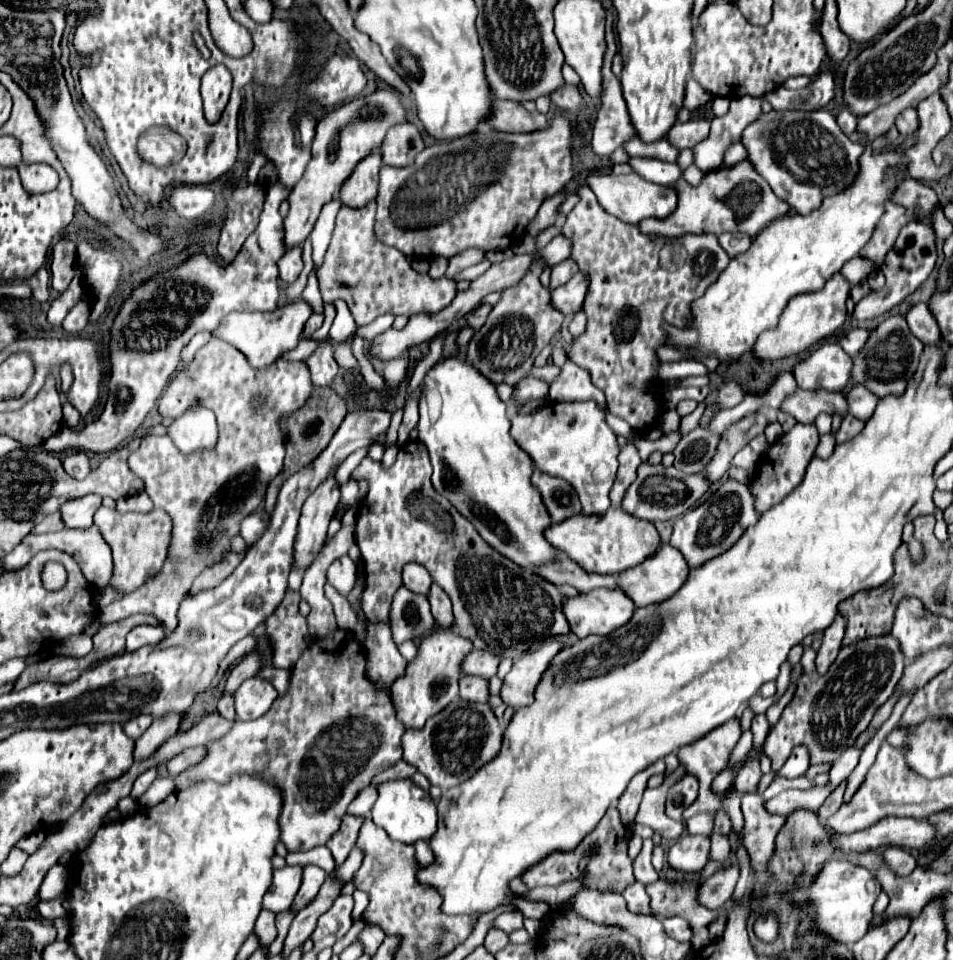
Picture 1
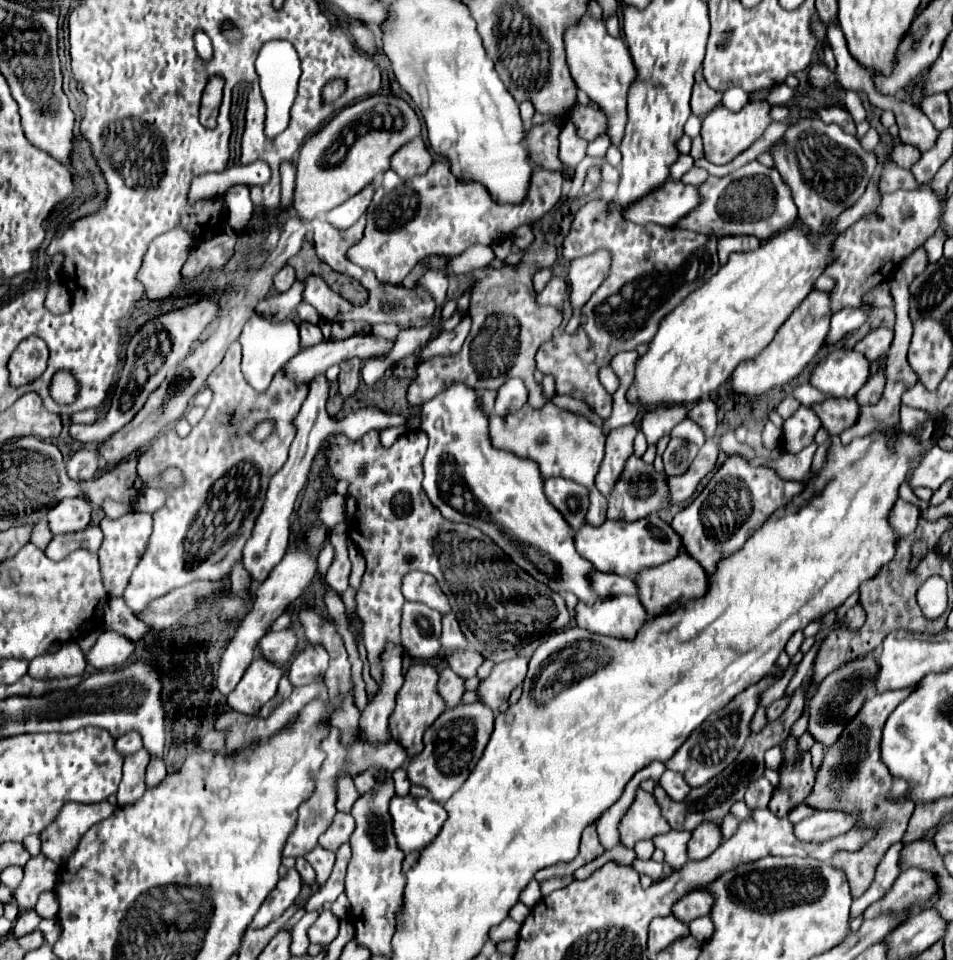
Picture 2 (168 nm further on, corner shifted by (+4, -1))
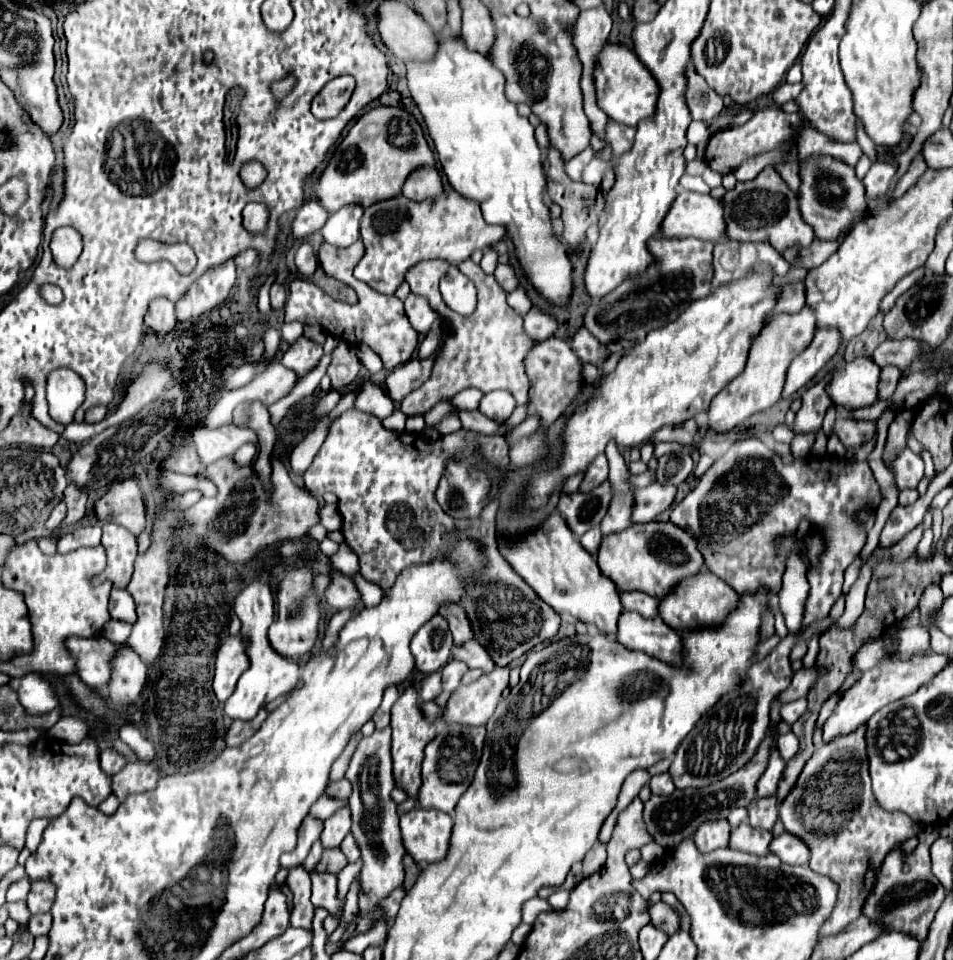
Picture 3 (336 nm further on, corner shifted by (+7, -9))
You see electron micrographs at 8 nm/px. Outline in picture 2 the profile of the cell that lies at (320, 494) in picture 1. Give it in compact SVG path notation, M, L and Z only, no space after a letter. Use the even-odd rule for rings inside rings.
M294 544L286 556L282 558L282 562L270 572L270 576L256 588L254 592L254 602L250 606L250 610L240 618L238 626L236 626L236 634L234 638L228 642L222 660L220 660L220 670L218 670L218 690L222 694L228 694L236 688L236 684L240 682L244 670L250 666L250 662L254 660L254 656L258 654L258 642L260 638L268 632L268 628L272 626L272 622L286 612L286 608L302 596L302 592L306 590L306 586L312 582L316 574L316 560L312 558L312 554L308 552L306 546L302 544Z

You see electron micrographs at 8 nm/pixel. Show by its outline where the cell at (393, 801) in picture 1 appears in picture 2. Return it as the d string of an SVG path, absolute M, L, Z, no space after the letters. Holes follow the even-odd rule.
M410 794L392 798L390 814L394 820L398 846L406 854L424 850L438 836L448 818L444 806L436 800L412 798Z

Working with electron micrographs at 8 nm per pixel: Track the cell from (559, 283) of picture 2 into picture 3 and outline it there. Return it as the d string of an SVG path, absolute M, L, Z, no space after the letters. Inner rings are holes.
M533 306L525 314L523 320L525 320L525 324L523 324L525 332L535 340L545 340L549 336L553 336L555 330L557 330L557 320L551 314L547 314L541 308L537 308L537 306Z

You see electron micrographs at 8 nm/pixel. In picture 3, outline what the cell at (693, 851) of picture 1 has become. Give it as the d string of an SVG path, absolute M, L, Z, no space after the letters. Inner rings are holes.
M713 820L713 822L703 822L695 836L695 846L701 852L709 852L709 850L717 850L721 846L727 846L729 842L729 824L727 820Z

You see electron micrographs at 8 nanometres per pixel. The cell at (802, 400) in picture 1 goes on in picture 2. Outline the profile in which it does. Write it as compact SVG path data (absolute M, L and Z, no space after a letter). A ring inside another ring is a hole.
M828 398L826 402L814 404L812 408L816 410L816 416L822 420L830 436L838 436L842 430L854 426L860 412L860 404L854 398Z

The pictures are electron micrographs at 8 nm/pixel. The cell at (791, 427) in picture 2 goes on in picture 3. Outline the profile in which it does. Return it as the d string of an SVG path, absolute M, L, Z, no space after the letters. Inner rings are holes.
M827 374L823 382L819 382L817 386L809 388L803 394L803 404L795 414L795 426L793 426L795 434L817 434L821 430L825 410L833 404L825 392L825 386L829 384L829 380L831 380L831 374Z

